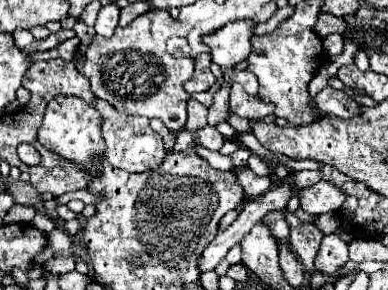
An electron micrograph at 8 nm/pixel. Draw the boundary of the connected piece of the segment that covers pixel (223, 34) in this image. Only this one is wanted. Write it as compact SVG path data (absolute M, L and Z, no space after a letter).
M238 20L206 36L204 44L210 48L212 62L224 68L232 68L234 64L246 60L252 48L250 38L254 36L254 28L256 28L256 22Z

